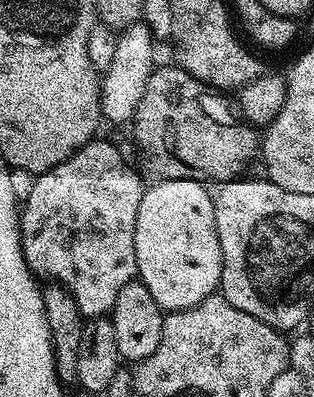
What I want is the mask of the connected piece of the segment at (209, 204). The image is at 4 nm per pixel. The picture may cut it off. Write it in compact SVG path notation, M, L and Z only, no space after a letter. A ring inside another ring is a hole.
M162 180L148 185L143 194L143 202L139 202L139 218L135 218L135 258L137 259L137 276L141 283L151 290L151 298L162 310L180 310L190 308L206 300L208 296L218 291L221 283L221 247L219 234L215 230L215 210L213 209L213 196L208 192L206 185L199 180Z

